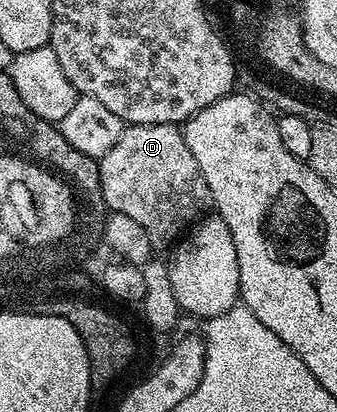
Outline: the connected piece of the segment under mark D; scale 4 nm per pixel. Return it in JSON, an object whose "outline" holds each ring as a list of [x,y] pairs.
{"outline":[[[172,123],[123,126],[120,141],[102,156],[98,168],[105,206],[138,222],[140,229],[148,233],[151,248],[173,244],[211,210],[208,181],[204,181],[192,149],[188,149],[181,126]]]}

